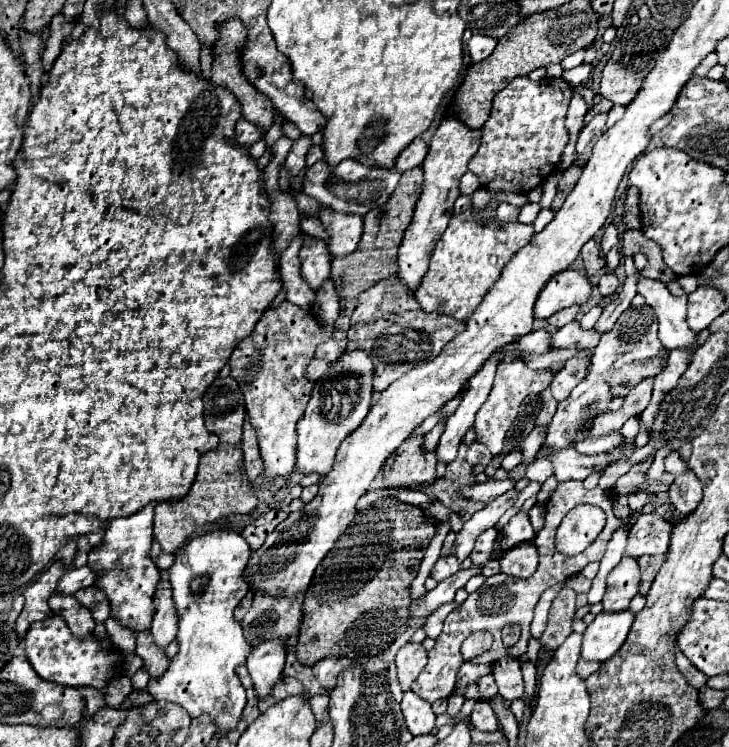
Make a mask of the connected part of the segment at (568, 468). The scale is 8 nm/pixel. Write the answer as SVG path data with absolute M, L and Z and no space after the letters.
M544 444L538 450L538 456L548 456L554 466L554 476L558 482L564 480L584 480L596 470L604 470L610 464L608 454L578 454L574 448L564 448L560 452L552 452L552 448L544 448Z

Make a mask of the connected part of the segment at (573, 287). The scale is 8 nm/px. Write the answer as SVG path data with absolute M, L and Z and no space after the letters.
M564 270L552 276L548 284L540 290L540 296L534 304L534 316L538 320L546 320L554 312L572 306L572 304L584 304L590 298L592 284L588 276L580 270Z

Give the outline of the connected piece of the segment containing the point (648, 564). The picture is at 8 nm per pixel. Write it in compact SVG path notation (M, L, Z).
M642 556L642 558L638 558L640 574L642 574L642 580L640 580L640 594L642 596L648 594L650 584L652 584L656 572L660 570L662 562L664 562L664 556Z

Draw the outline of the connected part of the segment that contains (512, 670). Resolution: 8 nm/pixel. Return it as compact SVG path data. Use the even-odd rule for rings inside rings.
M504 658L494 664L492 676L498 684L498 692L504 700L512 702L524 694L524 682L520 672L520 662L514 658Z

